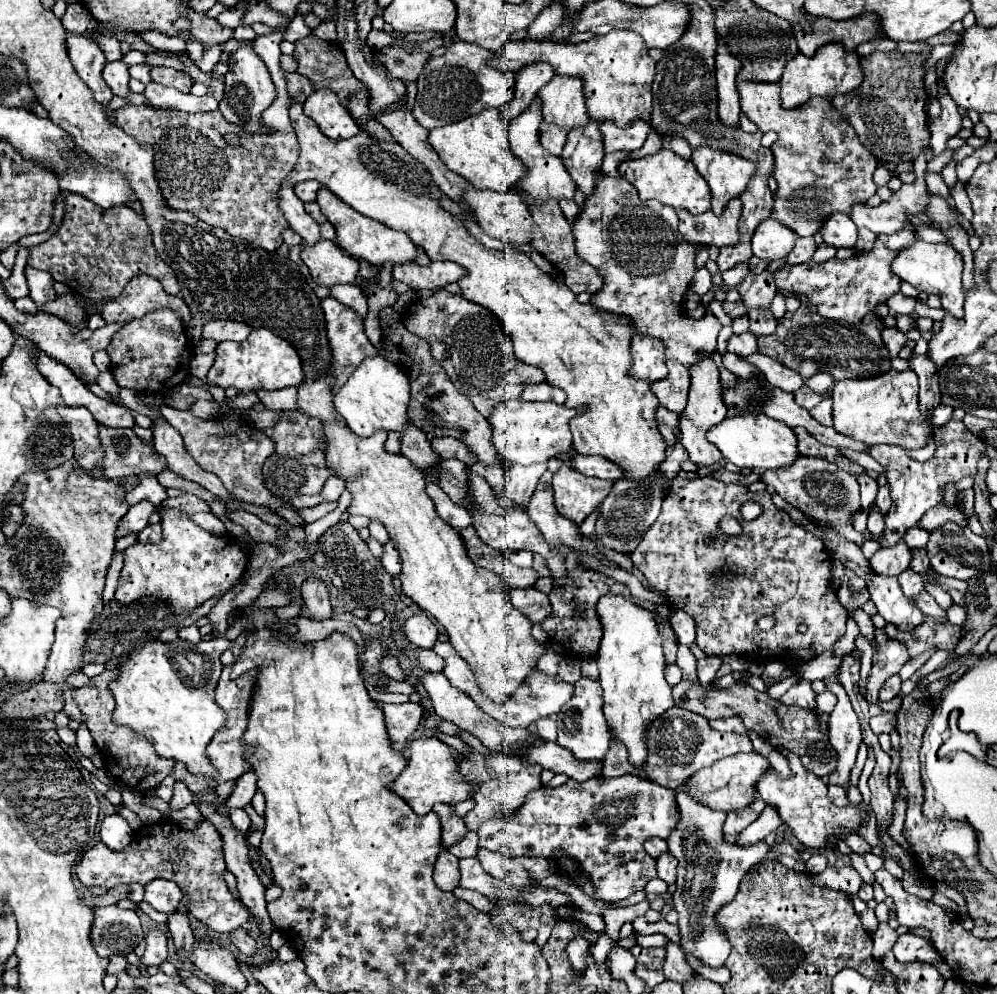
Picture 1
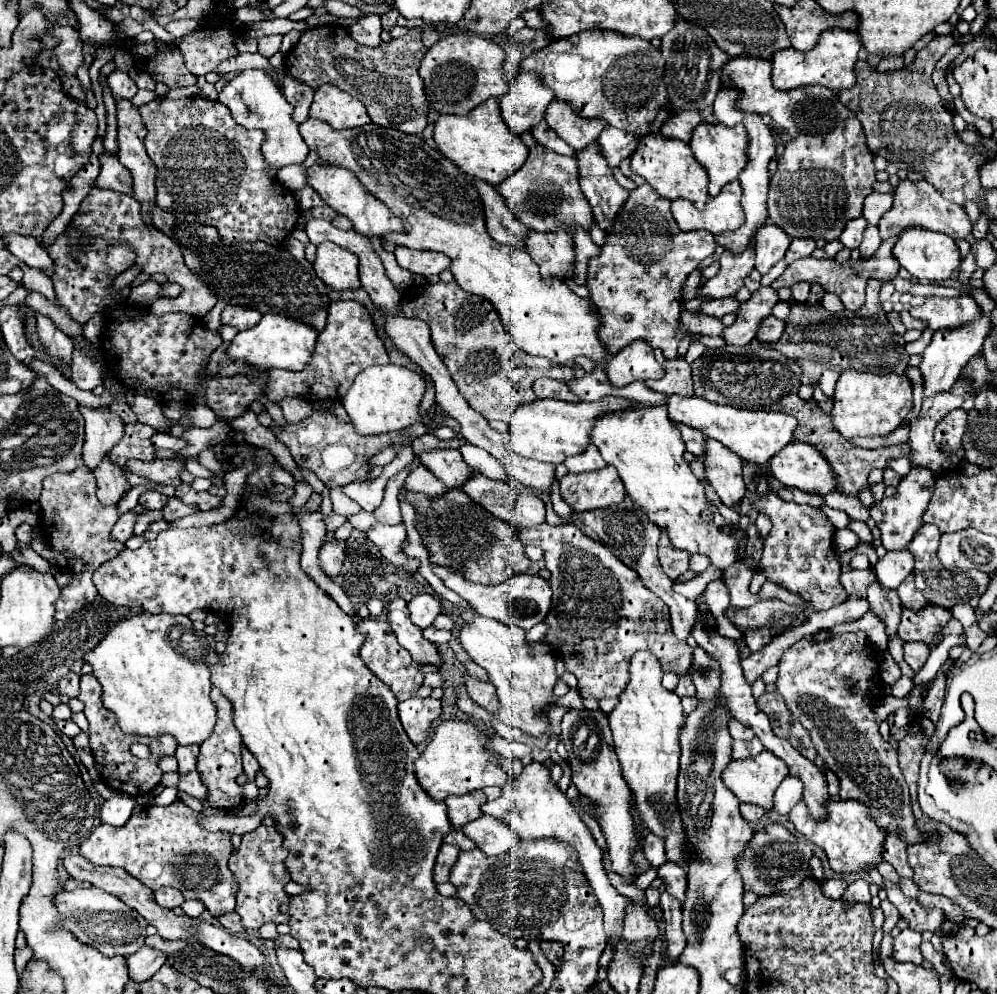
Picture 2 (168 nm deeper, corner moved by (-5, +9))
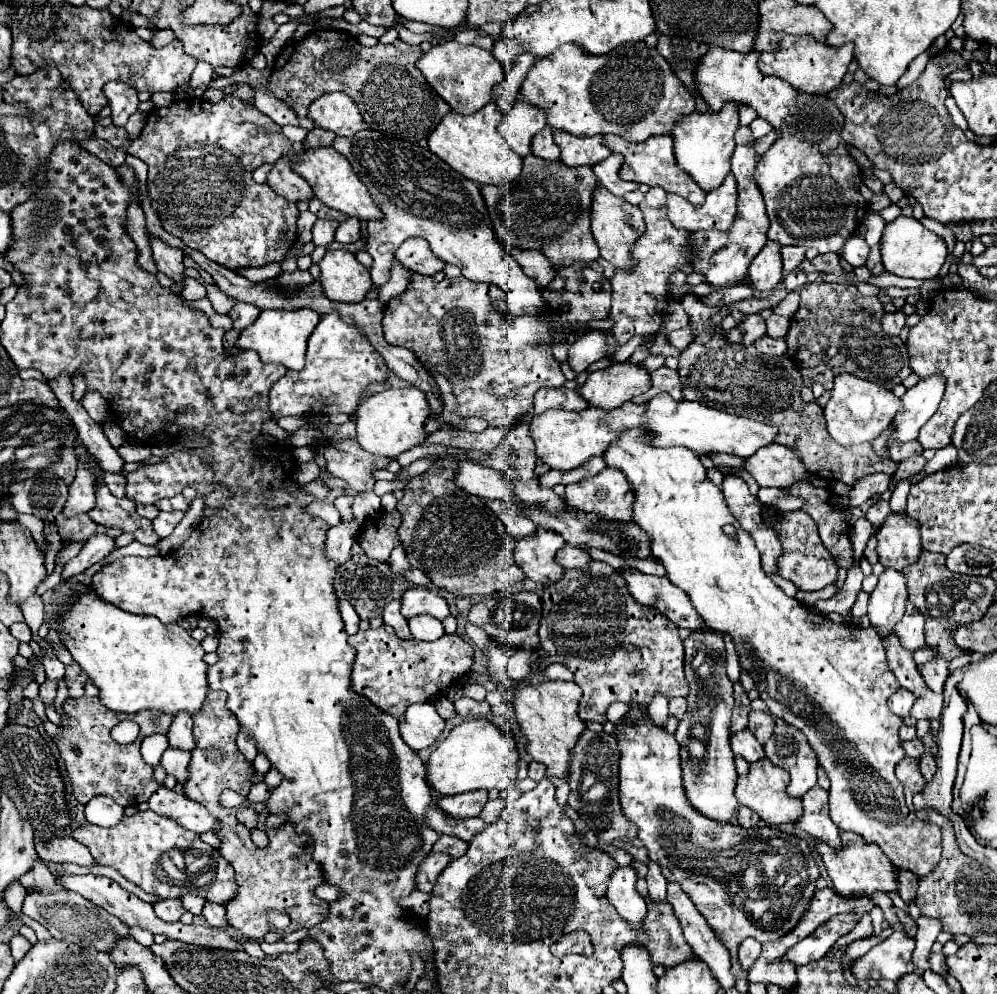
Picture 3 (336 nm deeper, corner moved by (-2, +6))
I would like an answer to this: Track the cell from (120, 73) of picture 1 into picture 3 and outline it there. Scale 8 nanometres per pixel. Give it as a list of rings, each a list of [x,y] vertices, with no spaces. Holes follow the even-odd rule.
[[[109,82],[105,86],[105,96],[109,98],[109,108],[111,108],[111,120],[113,126],[125,126],[127,118],[137,112],[137,90],[129,88],[123,82]]]

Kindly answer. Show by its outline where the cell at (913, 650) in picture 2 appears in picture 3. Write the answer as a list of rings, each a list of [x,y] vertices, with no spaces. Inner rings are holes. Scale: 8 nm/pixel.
[[[929,660],[927,664],[919,666],[919,672],[921,672],[927,686],[933,692],[943,692],[943,684],[945,684],[945,680],[949,676],[949,662],[945,662],[945,660]]]

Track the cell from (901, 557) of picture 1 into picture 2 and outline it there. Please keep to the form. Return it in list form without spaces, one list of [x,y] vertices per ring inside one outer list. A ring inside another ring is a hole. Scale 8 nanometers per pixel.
[[[888,551],[884,557],[876,563],[876,575],[884,589],[896,589],[906,575],[914,569],[914,557],[910,551]]]

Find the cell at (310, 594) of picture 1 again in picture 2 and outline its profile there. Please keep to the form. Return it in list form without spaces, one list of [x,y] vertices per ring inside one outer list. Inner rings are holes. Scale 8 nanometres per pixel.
[[[330,541],[330,543],[326,543],[326,545],[320,547],[318,563],[320,563],[322,571],[324,571],[330,579],[336,579],[336,577],[338,577],[340,567],[342,567],[342,561],[344,561],[344,543]]]

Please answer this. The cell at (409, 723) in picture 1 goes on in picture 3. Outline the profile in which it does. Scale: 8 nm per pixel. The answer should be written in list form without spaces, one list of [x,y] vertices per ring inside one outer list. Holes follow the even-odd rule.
[[[413,704],[407,708],[405,722],[401,722],[401,736],[411,750],[429,748],[445,728],[445,720],[437,714],[433,704]]]

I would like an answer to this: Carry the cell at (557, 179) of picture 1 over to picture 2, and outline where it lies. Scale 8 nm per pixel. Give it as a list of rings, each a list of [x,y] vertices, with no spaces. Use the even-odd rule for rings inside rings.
[[[530,131],[522,133],[520,139],[530,149],[530,155],[514,175],[510,175],[506,181],[502,181],[496,187],[496,191],[506,199],[506,205],[512,211],[512,215],[528,229],[548,231],[548,229],[558,229],[564,223],[570,227],[580,223],[584,229],[590,229],[594,217],[584,193],[580,193],[576,159],[544,149],[544,145],[536,143]]]

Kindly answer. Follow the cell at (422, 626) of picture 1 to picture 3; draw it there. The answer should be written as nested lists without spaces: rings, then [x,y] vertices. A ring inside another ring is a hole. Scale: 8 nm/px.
[[[415,586],[415,588],[409,588],[401,598],[401,614],[405,618],[417,616],[417,614],[431,614],[443,620],[449,616],[449,606],[439,594],[431,592],[429,588]]]

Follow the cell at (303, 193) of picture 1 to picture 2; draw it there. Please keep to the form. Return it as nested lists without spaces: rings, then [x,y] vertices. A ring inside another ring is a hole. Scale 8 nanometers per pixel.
[[[308,185],[296,193],[296,201],[298,201],[298,205],[302,209],[312,209],[316,205],[324,205],[324,201],[320,199],[320,195],[312,187],[308,187]]]

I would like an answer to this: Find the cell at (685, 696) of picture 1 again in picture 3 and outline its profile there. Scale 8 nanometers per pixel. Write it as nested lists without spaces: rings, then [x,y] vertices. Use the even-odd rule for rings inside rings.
[[[749,712],[749,724],[747,728],[753,732],[753,736],[763,744],[773,734],[773,716],[767,712]]]

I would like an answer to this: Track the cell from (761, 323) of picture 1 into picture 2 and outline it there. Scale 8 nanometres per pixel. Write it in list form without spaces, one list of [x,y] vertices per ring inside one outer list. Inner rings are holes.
[[[770,315],[770,317],[762,319],[756,339],[758,341],[766,341],[766,343],[778,341],[782,337],[782,333],[784,333],[784,327],[786,327],[786,323],[782,319],[776,319],[774,315]]]

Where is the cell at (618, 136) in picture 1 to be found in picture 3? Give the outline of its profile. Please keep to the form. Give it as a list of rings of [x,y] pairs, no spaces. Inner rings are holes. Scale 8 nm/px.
[[[609,156],[605,162],[597,164],[597,168],[593,168],[595,176],[599,178],[599,182],[615,196],[623,196],[631,190],[637,190],[637,184],[635,182],[623,182],[619,176],[617,176],[617,168],[621,168],[621,158],[619,156]]]

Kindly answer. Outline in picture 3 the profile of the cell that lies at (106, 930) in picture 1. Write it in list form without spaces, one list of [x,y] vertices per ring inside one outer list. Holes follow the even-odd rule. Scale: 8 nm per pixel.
[[[59,890],[53,894],[39,894],[39,892],[27,894],[27,898],[23,902],[23,914],[33,918],[35,922],[43,924],[51,932],[53,938],[73,940],[75,944],[93,946],[93,948],[107,952],[107,954],[117,938],[129,936],[129,928],[119,918],[115,918],[113,914],[95,906],[93,902],[83,898],[81,894],[69,892],[69,890]]]

